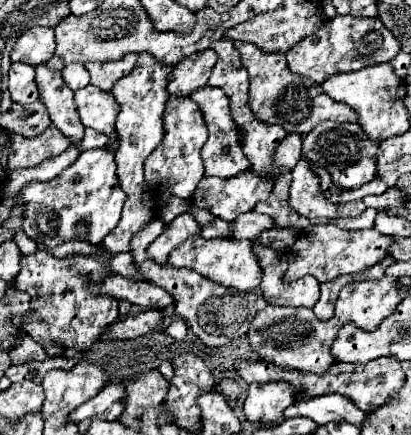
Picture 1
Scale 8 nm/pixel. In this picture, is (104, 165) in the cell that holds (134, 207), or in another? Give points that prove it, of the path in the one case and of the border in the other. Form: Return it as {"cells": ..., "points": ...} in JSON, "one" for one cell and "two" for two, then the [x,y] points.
{"cells":"two","points":[[100,246],[104,237],[118,225],[124,203],[127,199],[126,193],[120,187],[118,175],[116,175],[115,154]]}

